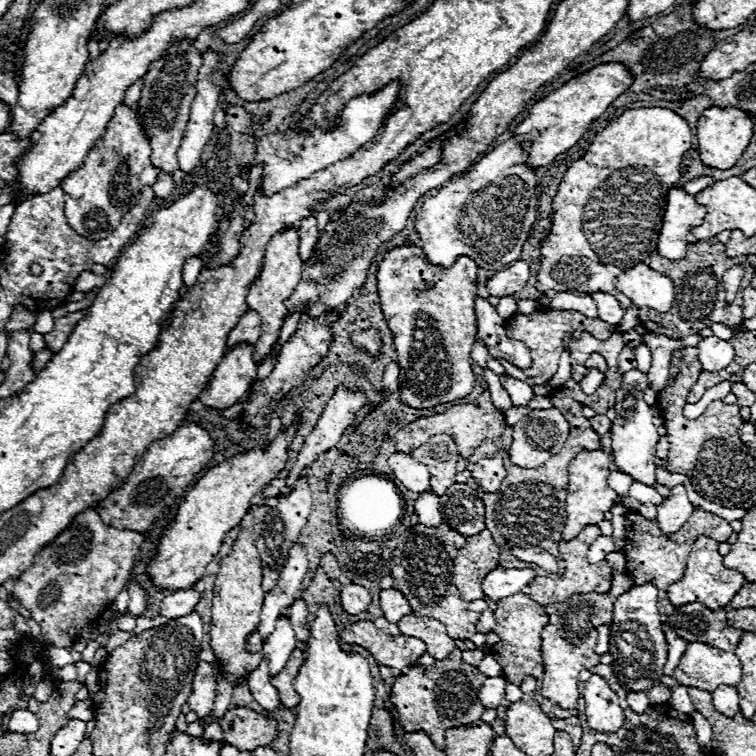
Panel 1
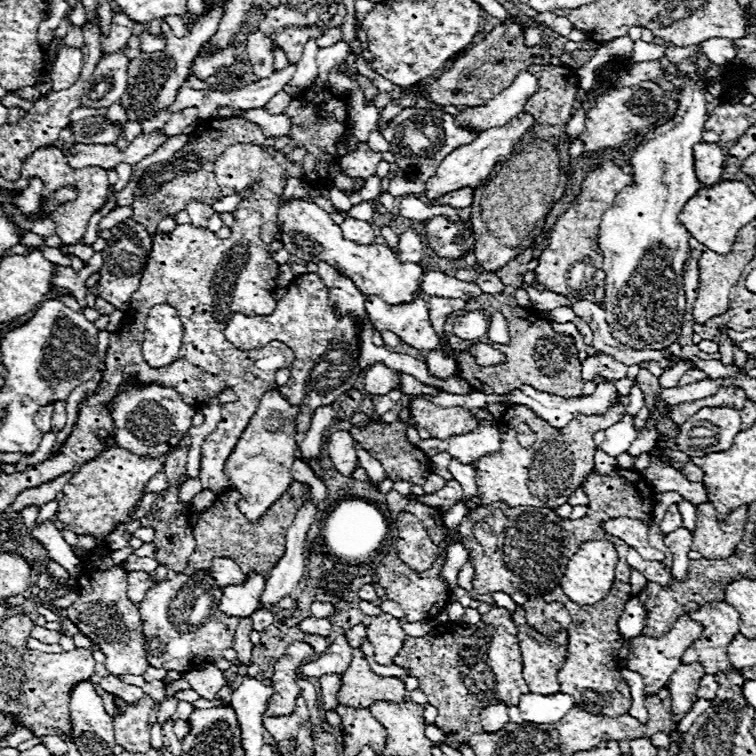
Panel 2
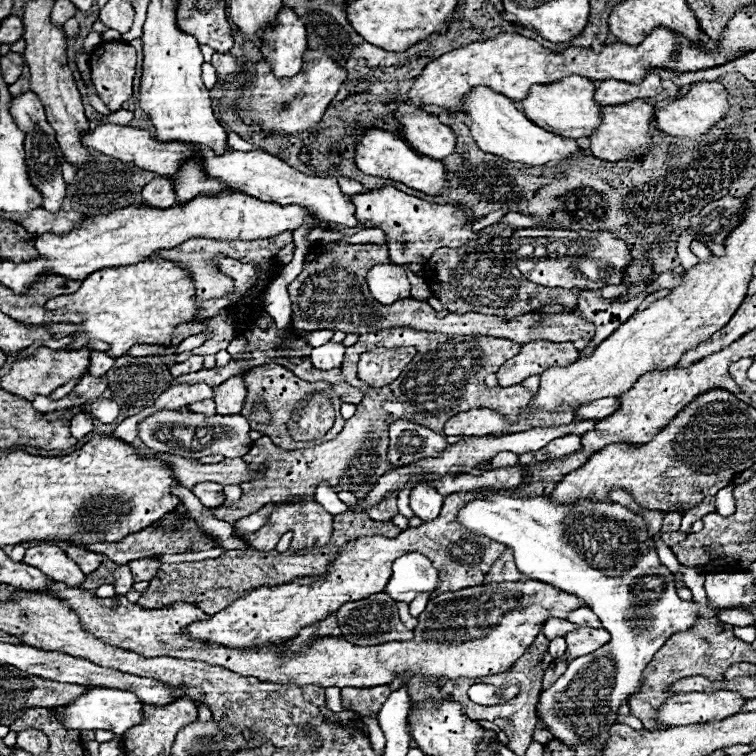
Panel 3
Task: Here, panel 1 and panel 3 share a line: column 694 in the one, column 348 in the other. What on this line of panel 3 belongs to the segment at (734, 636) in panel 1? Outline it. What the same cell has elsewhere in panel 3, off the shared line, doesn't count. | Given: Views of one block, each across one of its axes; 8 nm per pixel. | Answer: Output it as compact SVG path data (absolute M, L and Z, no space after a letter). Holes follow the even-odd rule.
M378 592L378 594L364 598L364 600L344 604L336 612L336 618L340 624L342 638L352 642L352 644L384 644L388 640L412 640L412 636L414 636L414 632L408 630L400 622L396 602L390 596L386 596L384 592Z

